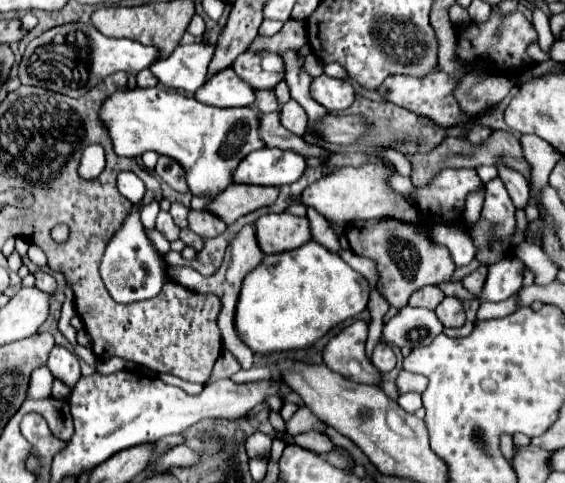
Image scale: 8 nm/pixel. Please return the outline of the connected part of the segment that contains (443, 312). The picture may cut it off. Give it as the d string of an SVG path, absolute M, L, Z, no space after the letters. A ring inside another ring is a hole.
M444 298L440 302L440 306L436 308L436 316L440 318L440 322L446 328L460 328L466 322L466 314L464 314L464 306L460 300L456 298Z

